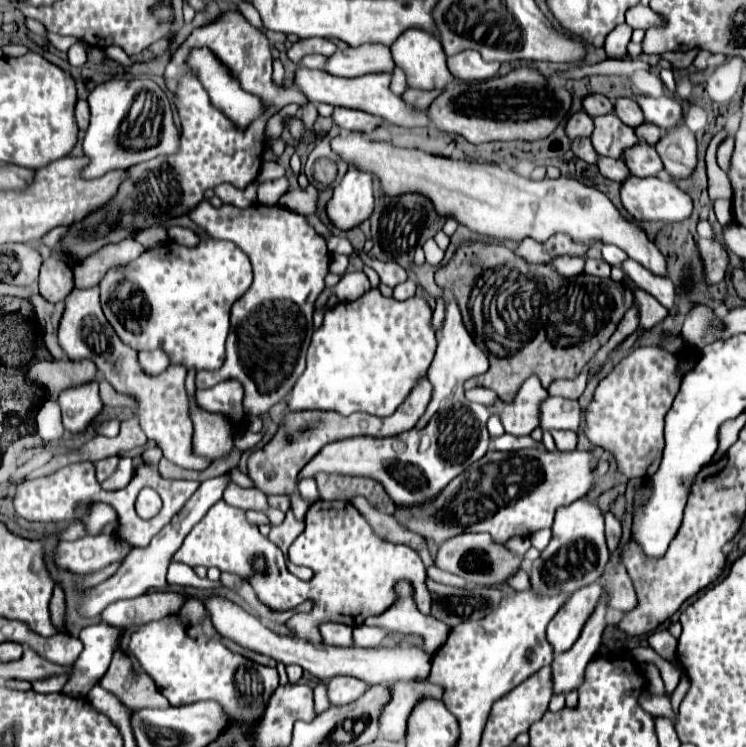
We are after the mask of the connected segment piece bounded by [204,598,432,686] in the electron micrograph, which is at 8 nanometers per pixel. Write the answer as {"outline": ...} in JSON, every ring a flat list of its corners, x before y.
{"outline":[[210,598,208,602,204,602,204,606,210,612,214,628,218,630,220,636,230,638,244,648,250,648,250,650,262,652,274,660,280,660,286,666,298,664,322,682,330,680,334,676,352,676,352,678,366,682,368,686,374,686,374,684,388,686,398,680,428,680,428,676,430,676,432,654,428,654,424,648,418,648,418,646,396,644,396,646,376,646,376,648,356,648,356,646,342,648,342,646,328,646,328,644,312,644,302,638,280,636,280,634,268,630,266,626,260,624,258,618,254,618,252,614,248,614,246,610,242,610,240,606,228,602,224,598]]}

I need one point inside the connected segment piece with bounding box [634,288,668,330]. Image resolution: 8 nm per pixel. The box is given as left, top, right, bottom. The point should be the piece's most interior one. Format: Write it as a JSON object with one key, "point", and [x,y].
{"point":[651,312]}

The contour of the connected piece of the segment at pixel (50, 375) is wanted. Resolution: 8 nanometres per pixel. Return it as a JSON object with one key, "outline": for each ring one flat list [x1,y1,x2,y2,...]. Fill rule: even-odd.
{"outline":[[64,358,62,362,58,360,38,362,38,364,32,364,28,370,28,378,44,386,50,398,58,398,60,392,68,388,88,384,96,380,96,376,98,376,98,368,94,366,94,362,90,360,70,362,68,358]]}

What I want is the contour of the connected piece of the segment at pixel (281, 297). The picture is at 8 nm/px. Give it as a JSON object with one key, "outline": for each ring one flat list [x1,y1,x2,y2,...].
{"outline":[[202,200,190,218,202,226,210,238,232,240,250,258,254,268,250,290,232,306,226,362,220,370,198,372,196,388,212,388,222,380,236,378,246,390,246,412,254,416,266,414,276,402,286,398,296,378,304,372,304,358,314,332,314,302,326,286,324,278,328,274,330,252,306,216,282,206,254,204,240,210,230,204,214,208,208,200]]}

